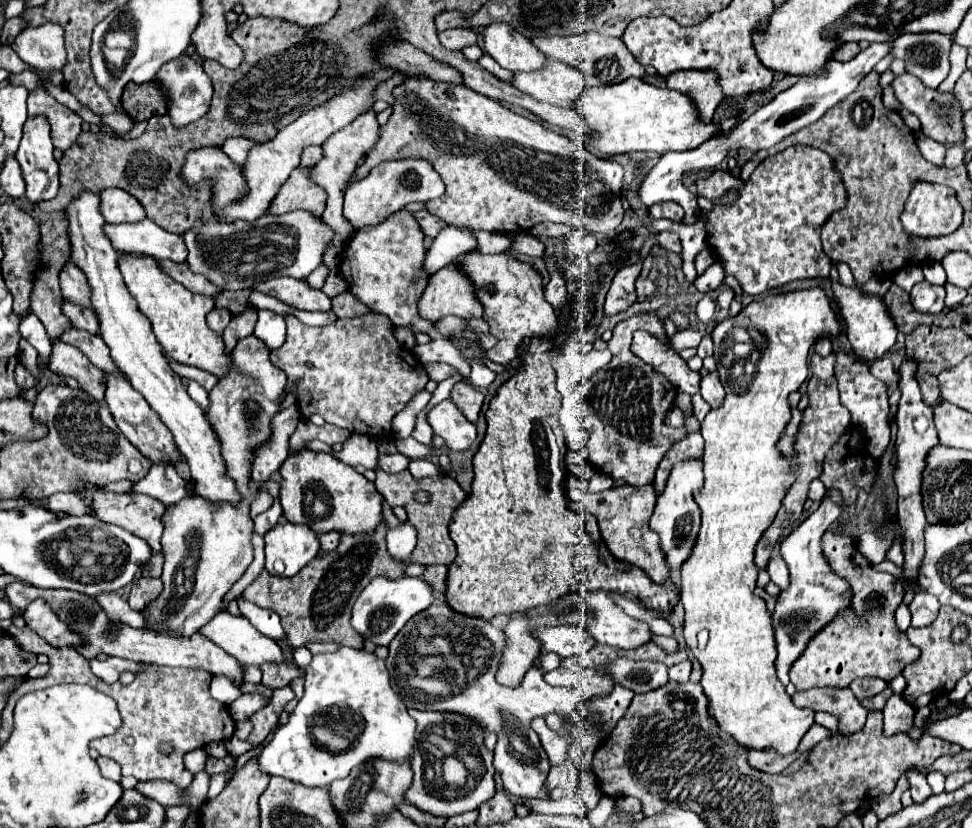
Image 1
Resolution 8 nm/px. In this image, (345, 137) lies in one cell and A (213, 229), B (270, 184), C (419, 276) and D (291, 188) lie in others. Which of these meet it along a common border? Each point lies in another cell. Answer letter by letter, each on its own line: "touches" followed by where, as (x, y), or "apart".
A: touches (331, 229)
B: touches (345, 125)
C: touches (347, 241)
D: touches (320, 187)

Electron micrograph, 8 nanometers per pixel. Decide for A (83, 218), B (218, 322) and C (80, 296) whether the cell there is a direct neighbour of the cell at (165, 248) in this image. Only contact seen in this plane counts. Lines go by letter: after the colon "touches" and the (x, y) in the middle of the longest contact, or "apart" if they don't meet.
A: touches (109, 239)
B: apart
C: apart

